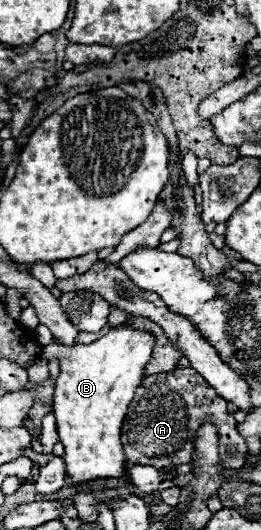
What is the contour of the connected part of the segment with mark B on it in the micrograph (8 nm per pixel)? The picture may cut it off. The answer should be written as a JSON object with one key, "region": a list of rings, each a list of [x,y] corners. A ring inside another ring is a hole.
{"region":[[[126,324],[118,326],[118,328],[112,328],[106,336],[98,338],[96,342],[92,344],[76,344],[76,346],[62,346],[62,344],[48,344],[42,348],[42,358],[46,360],[60,360],[60,376],[56,380],[56,390],[54,390],[54,416],[56,416],[56,428],[58,428],[58,436],[60,436],[60,442],[64,444],[64,464],[66,464],[66,474],[70,476],[72,484],[86,484],[86,482],[92,482],[92,480],[106,480],[106,478],[122,478],[126,482],[130,482],[130,478],[126,478],[126,456],[124,456],[124,450],[122,450],[122,442],[120,442],[120,432],[122,432],[122,422],[124,422],[124,416],[128,412],[128,404],[132,402],[134,398],[134,392],[138,388],[138,384],[142,382],[144,378],[144,366],[148,364],[150,356],[152,356],[152,350],[154,350],[154,336],[150,332],[138,332]]]}

